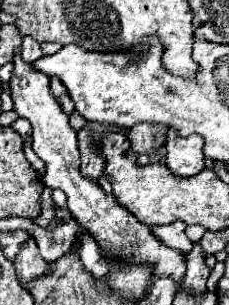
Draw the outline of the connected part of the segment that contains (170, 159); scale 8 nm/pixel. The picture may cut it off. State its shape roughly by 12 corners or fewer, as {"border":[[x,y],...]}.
{"border":[[166,137],[166,165],[180,177],[204,169],[202,137]]}

